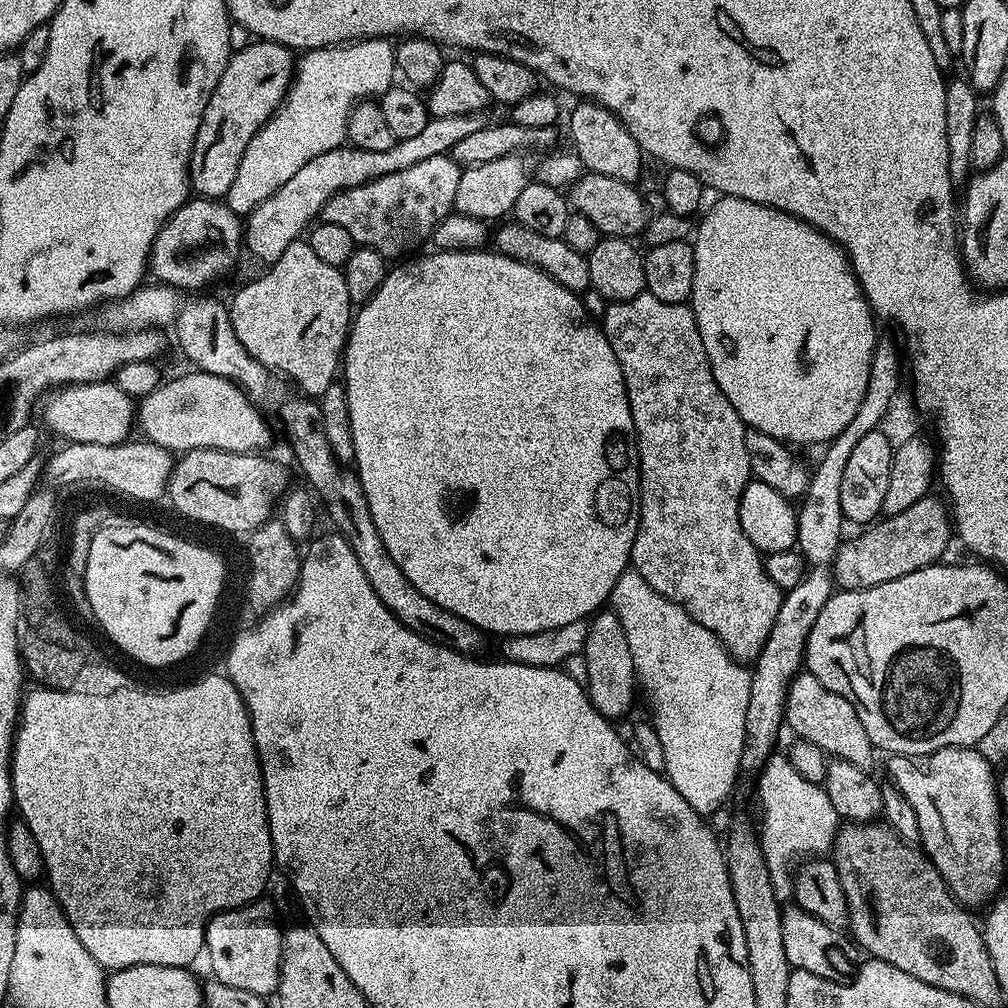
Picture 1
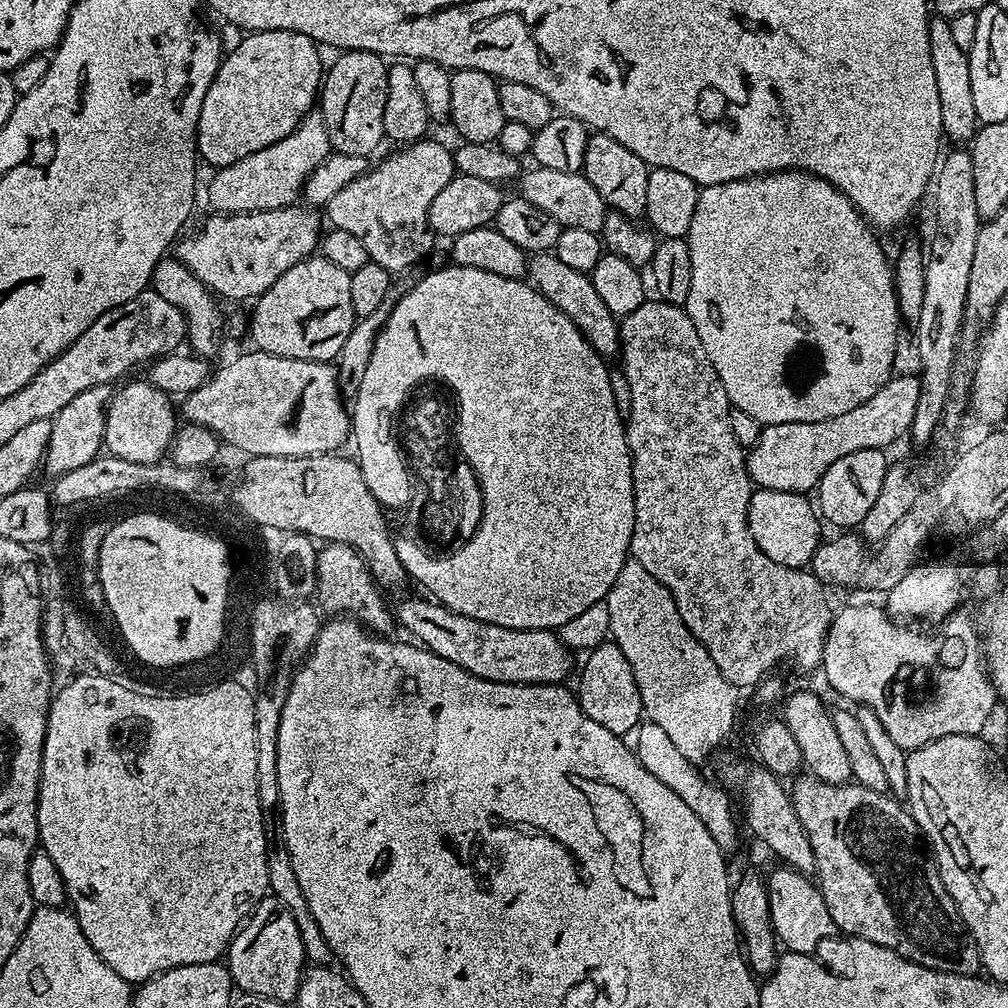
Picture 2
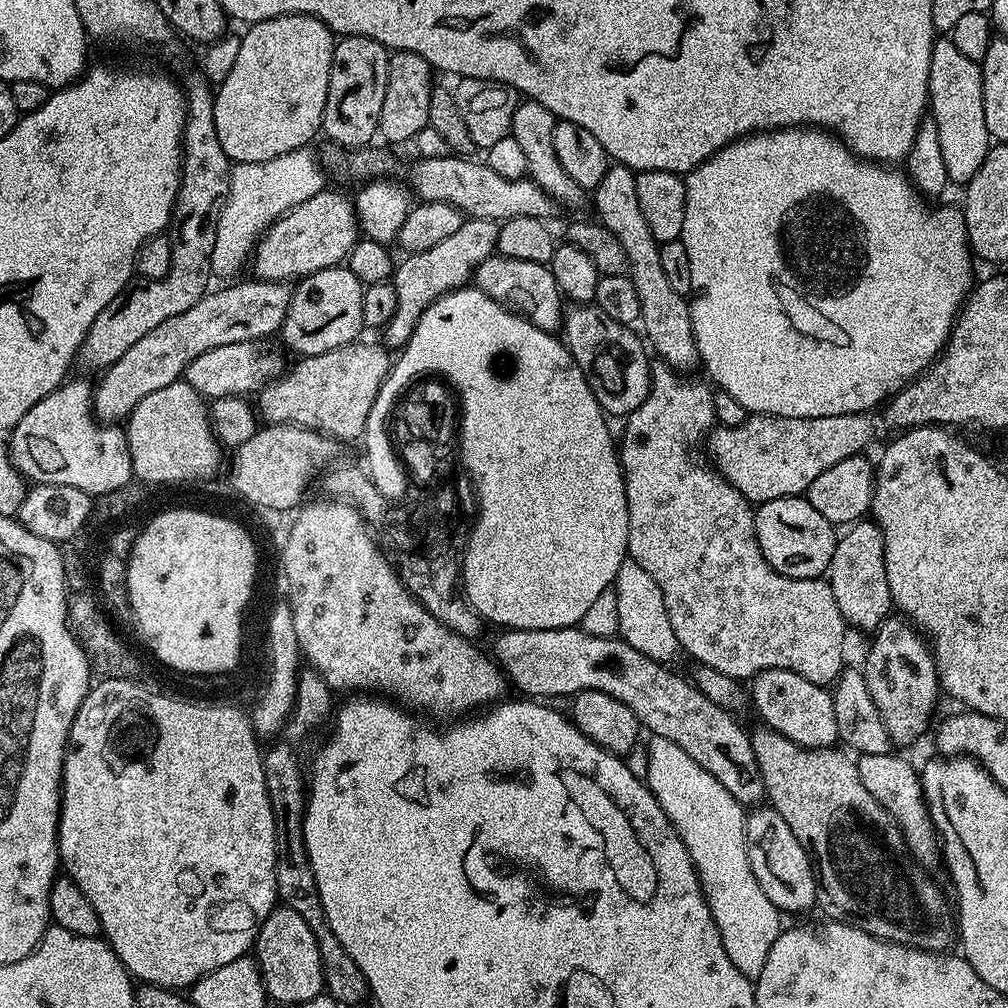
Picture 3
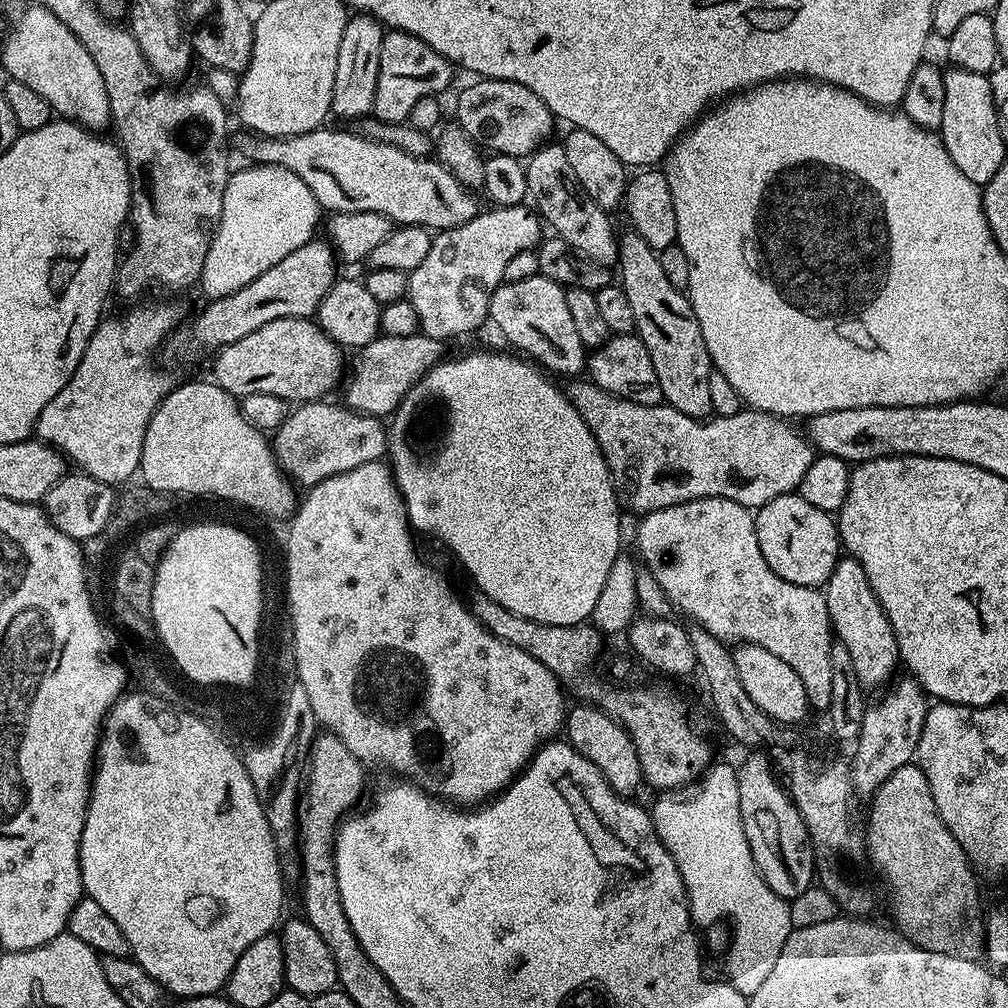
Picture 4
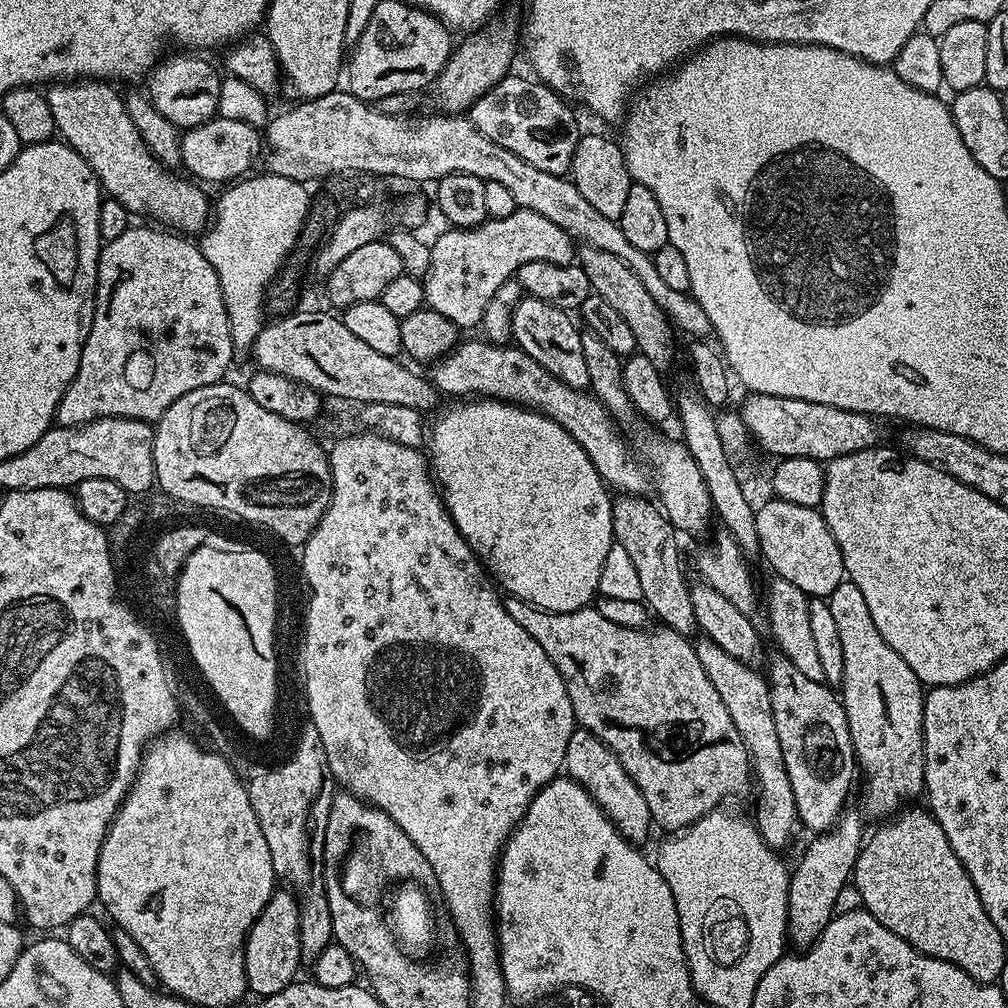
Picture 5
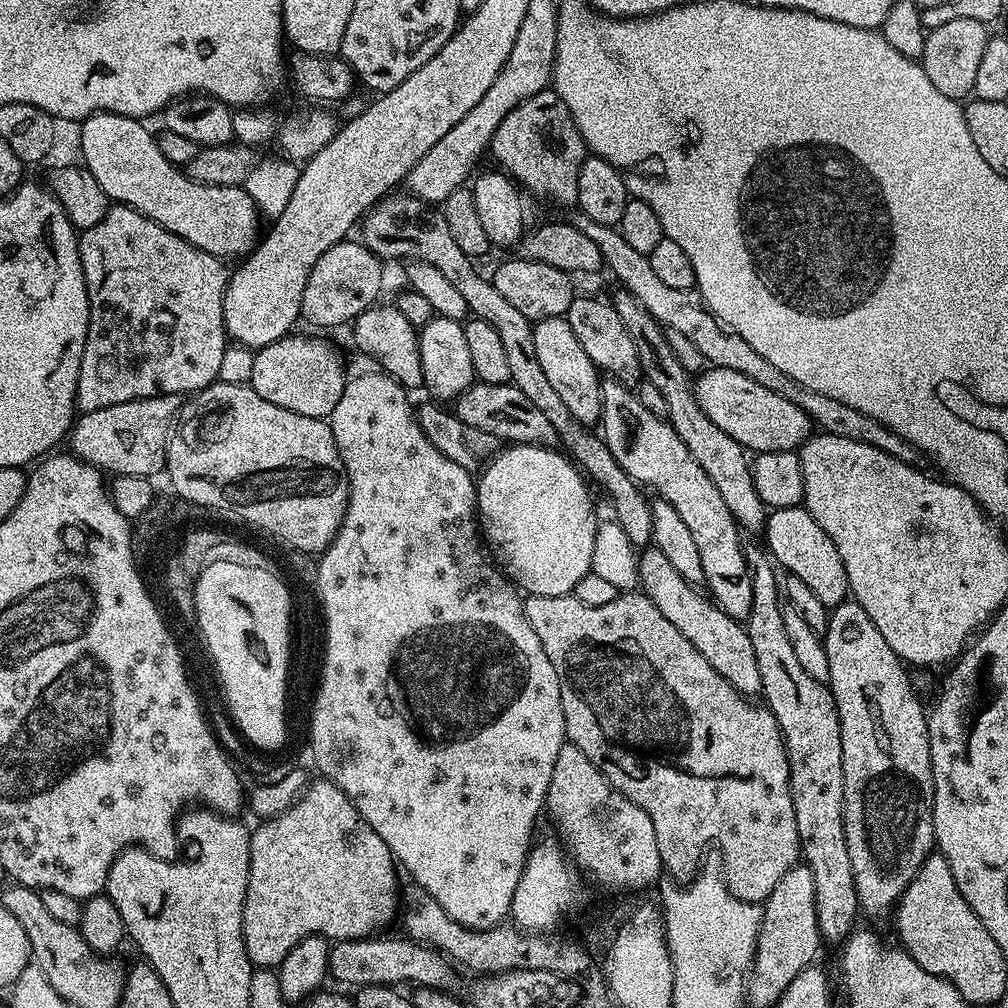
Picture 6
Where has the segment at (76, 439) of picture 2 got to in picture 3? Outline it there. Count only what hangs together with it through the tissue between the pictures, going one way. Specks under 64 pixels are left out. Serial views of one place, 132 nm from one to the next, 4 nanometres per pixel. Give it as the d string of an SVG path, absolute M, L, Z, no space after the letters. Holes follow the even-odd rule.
M255 278L244 280L241 284L232 284L229 288L220 288L217 292L215 290L205 292L203 298L194 302L194 306L190 306L190 310L182 310L182 314L174 314L174 318L166 318L162 326L154 326L154 330L150 330L146 338L134 342L134 346L130 346L130 350L126 350L126 354L122 354L118 362L103 369L101 376L104 377L98 382L95 381L92 394L92 410L97 421L102 424L127 421L134 406L142 402L146 394L154 394L154 390L162 390L162 386L170 386L175 380L181 379L186 366L190 366L190 362L194 362L198 354L206 354L206 350L214 350L214 346L230 346L230 342L263 341L265 338L272 338L268 337L272 335L275 337L284 325L286 310L290 310L291 297L292 288L285 281Z

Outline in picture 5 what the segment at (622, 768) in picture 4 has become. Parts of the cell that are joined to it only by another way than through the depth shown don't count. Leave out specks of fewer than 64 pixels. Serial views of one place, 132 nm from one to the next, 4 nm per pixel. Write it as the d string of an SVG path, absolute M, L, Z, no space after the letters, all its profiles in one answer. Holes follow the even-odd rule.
M582 727L570 734L570 742L566 742L563 771L567 779L578 782L594 798L594 802L612 820L612 825L624 835L631 844L643 845L648 831L653 831L654 821L650 814L650 806L646 806L646 798L642 798L642 790L634 786L634 778L622 770L622 762L594 734Z

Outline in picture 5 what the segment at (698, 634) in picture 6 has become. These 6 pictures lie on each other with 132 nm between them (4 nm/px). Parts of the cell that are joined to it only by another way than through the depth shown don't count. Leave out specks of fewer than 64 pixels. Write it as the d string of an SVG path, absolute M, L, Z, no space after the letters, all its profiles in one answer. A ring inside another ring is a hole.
M700 638L700 641L697 639L694 647L698 654L698 662L702 662L710 682L714 682L714 690L718 690L718 698L722 698L730 718L734 718L734 726L748 751L750 772L754 777L755 787L756 784L760 787L754 825L769 847L775 850L788 848L795 842L796 831L801 831L802 825L798 806L794 802L794 790L790 790L786 762L782 762L782 745L778 743L778 729L774 727L774 706L770 702L770 690L765 673L726 654L722 646L718 646L710 639Z

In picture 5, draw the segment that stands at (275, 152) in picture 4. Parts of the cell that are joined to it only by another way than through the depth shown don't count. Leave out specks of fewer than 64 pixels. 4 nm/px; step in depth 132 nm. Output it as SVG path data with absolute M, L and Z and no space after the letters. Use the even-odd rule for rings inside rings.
M219 115L207 120L205 124L187 129L180 138L180 164L188 170L187 175L197 181L209 180L219 186L241 179L259 152L261 155L262 136L257 128L245 121L235 121Z

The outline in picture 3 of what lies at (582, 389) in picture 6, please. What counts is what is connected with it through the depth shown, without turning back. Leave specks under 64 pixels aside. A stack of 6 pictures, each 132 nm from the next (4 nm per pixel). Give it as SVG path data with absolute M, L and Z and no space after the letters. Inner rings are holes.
M493 254L487 256L476 267L474 284L499 304L523 314L534 326L553 334L561 331L565 309L560 308L562 297L554 282L554 274L549 265L538 262L522 262L519 258L506 258L499 254Z

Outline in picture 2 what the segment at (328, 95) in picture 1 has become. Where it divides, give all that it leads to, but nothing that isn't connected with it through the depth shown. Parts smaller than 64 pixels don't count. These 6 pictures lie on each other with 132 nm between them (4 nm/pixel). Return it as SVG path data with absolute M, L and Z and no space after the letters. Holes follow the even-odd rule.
M313 110L295 130L282 138L282 142L274 142L274 146L266 146L266 150L258 150L258 154L242 158L242 162L234 162L213 171L212 181L208 184L208 200L220 214L259 212L261 208L287 208L295 205L301 199L304 184L312 171L332 151L323 114L320 110Z

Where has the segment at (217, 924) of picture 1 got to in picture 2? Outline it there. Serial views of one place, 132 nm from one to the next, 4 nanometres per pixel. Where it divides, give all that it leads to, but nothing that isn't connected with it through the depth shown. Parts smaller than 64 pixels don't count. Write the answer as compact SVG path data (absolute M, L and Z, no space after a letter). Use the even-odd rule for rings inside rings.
M269 894L256 903L256 909L240 925L239 932L233 936L232 942L228 946L226 967L229 974L232 975L233 985L241 993L277 1000L285 1006L291 1005L295 1001L299 992L299 984L306 971L306 961L302 946L302 934L298 934L298 922L294 922L294 914L290 914L286 902L282 902L277 896Z

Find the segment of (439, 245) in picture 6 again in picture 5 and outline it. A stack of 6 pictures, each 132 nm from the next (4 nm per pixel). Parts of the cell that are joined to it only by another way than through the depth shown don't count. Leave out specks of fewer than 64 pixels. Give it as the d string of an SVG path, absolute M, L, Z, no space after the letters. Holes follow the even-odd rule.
M620 494L612 501L612 534L615 543L621 544L630 553L630 559L638 573L638 579L644 595L643 603L649 613L656 616L661 625L670 628L686 637L691 637L697 631L694 618L694 602L690 602L690 580L684 577L684 568L680 565L680 544L676 541L678 530L668 521L667 516L655 503L652 504L643 495L630 496Z

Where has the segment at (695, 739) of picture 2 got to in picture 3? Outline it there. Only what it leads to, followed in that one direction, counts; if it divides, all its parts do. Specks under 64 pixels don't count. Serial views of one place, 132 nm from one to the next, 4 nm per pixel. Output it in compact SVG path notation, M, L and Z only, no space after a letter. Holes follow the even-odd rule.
M625 558L618 570L615 582L618 598L618 636L626 641L638 654L646 654L646 658L654 658L661 662L672 662L676 652L681 651L678 638L674 638L674 629L670 627L670 614L666 614L666 598L662 598L662 590L658 590L658 582L638 566L630 558Z

